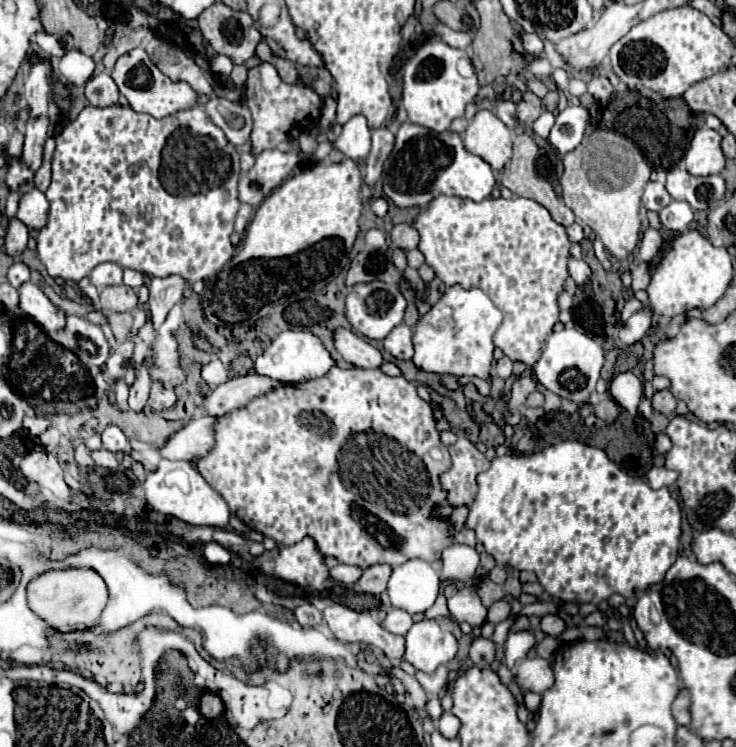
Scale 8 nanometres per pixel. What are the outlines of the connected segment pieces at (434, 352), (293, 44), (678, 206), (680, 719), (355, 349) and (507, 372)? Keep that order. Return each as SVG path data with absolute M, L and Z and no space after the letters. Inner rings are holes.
M449 286L441 298L431 306L427 314L413 326L415 356L413 364L425 372L455 374L459 378L483 378L491 380L493 360L493 332L501 324L503 314L495 310L495 304L479 288L465 290L463 286Z
M281 4L279 22L273 28L259 26L259 32L263 34L265 42L273 50L273 54L291 60L299 66L323 66L323 60L319 58L319 52L311 46L309 40L299 40L295 36L295 26L289 18L289 12Z
M673 200L669 206L665 206L659 212L659 220L661 220L663 230L683 232L693 222L693 210L691 210L691 206L687 202Z
M683 688L679 692L679 696L675 698L675 702L673 702L673 718L677 720L677 724L683 724L683 726L691 724L691 712L689 712L689 708L691 708L691 696Z
M345 328L335 332L335 348L345 362L353 364L355 368L381 368L383 364L383 356L375 346Z
M503 356L503 358L497 362L497 366L495 366L495 374L497 374L499 378L507 380L507 378L513 374L513 362L511 362L507 356Z

